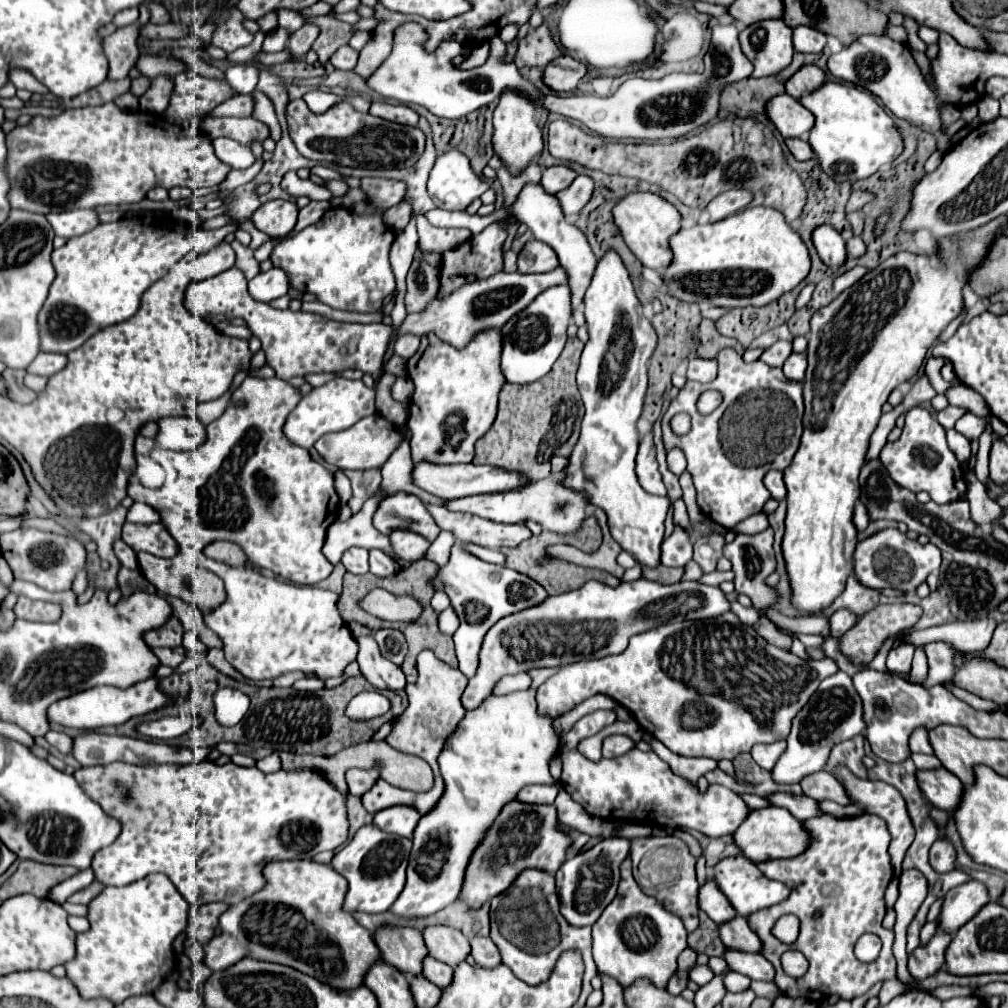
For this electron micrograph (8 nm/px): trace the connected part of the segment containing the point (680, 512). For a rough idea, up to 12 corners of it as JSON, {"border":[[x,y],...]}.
{"border":[[681,498],[673,502],[675,524],[691,532],[687,506]]}

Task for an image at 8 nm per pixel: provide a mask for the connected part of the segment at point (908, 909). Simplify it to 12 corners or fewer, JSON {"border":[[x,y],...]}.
{"border":[[903,870],[895,902],[897,980],[921,988],[907,970],[907,926],[927,898],[919,870]]}

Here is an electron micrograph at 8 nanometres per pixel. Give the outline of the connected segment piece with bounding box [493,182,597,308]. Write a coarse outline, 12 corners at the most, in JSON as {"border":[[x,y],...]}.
{"border":[[527,182],[509,212],[559,256],[573,308],[583,302],[597,258],[559,200]]}

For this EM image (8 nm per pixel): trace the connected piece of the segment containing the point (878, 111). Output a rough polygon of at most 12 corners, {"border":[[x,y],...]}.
{"border":[[825,82],[801,104],[835,182],[869,178],[903,152],[865,88]]}

